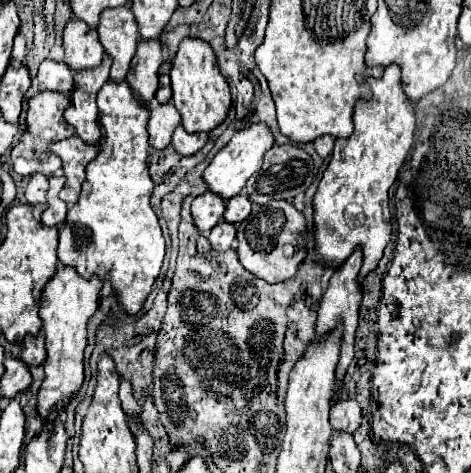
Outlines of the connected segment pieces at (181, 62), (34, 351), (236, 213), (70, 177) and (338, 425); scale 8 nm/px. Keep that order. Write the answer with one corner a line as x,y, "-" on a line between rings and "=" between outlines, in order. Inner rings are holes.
184,38
180,42
180,48
172,64
170,80
172,80
172,100
182,116
182,126
184,126
184,128
178,126
174,130
172,146
180,156
194,156
208,140
208,134
204,132
214,130
228,116
232,104
230,88
226,78
222,78
218,70
218,62
212,46
200,38
=
42,332
38,336
26,336
24,340
24,350
20,354
22,362
26,362
28,366
40,366
46,358
46,350
44,350
44,340
42,340
=
234,196
226,202
226,212
222,216
226,222
236,224
236,240
238,240
238,260
240,264
252,272
256,278
262,278
266,282
284,282
288,278
292,278
300,266
300,262
306,256
304,250
304,228
306,228
306,220
304,214
298,212
290,202
282,202
282,200
272,200
266,206
254,206
250,204
250,200
246,200
246,196
-
252,210
252,214
250,214
-
248,216
248,218
246,218
-
292,244
296,246
298,252
294,254
286,254
284,246
=
72,136
58,144
52,144
50,148
60,156
62,170
66,176
66,184
60,190
60,198
66,204
74,204
74,200
78,200
82,180
86,178
86,164
94,160
94,156
98,154
98,146
82,144
82,140
=
340,400
330,408
332,430
342,430
354,434
360,426
360,404
356,400

